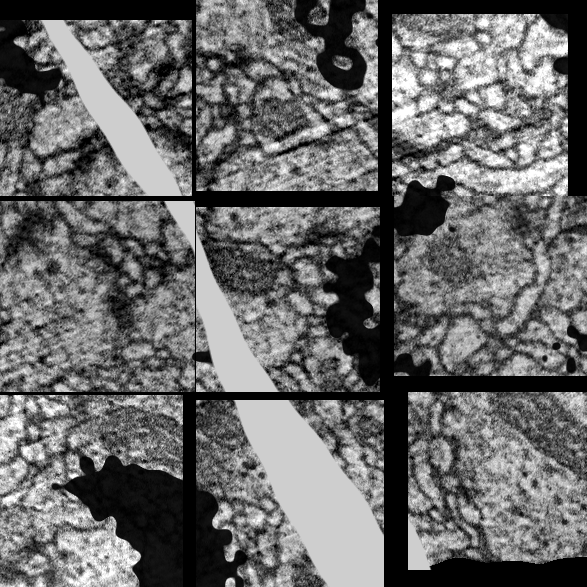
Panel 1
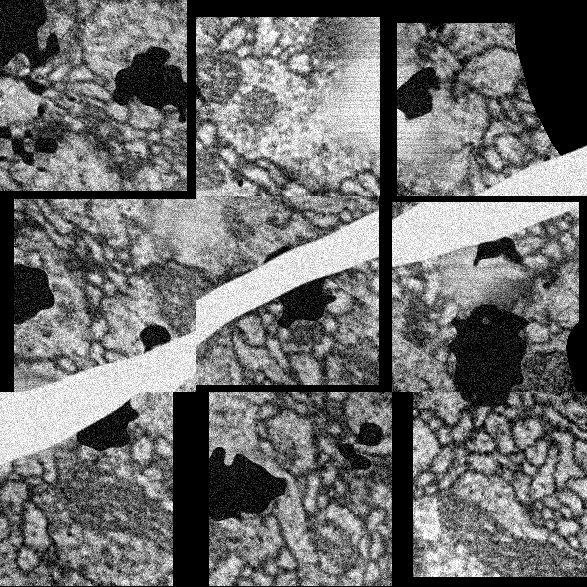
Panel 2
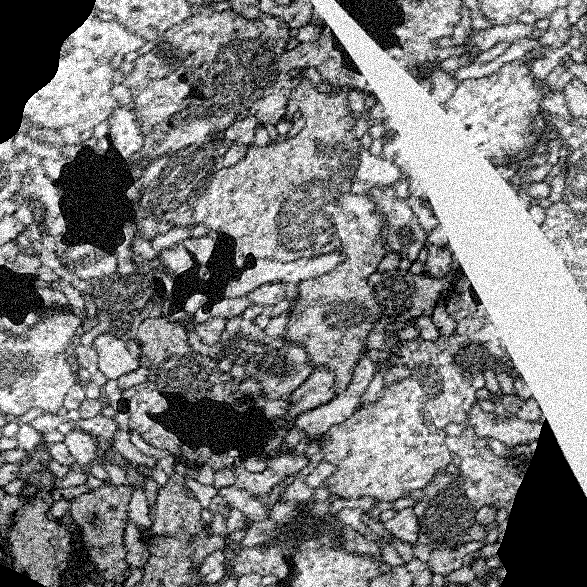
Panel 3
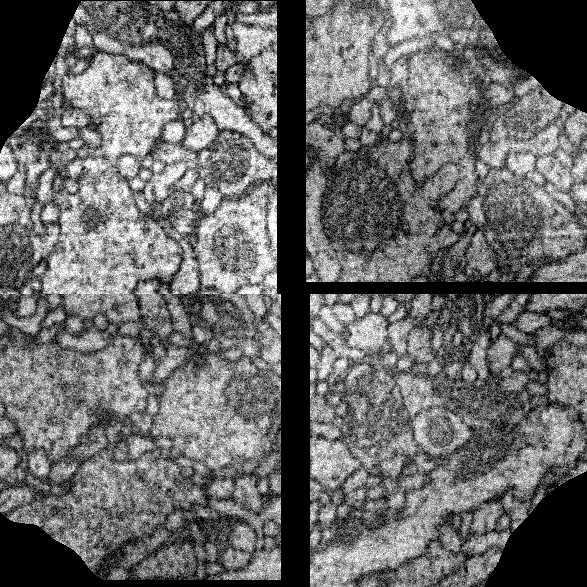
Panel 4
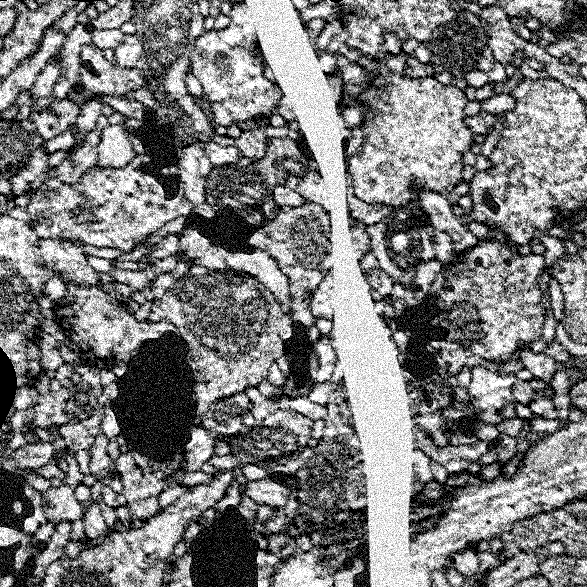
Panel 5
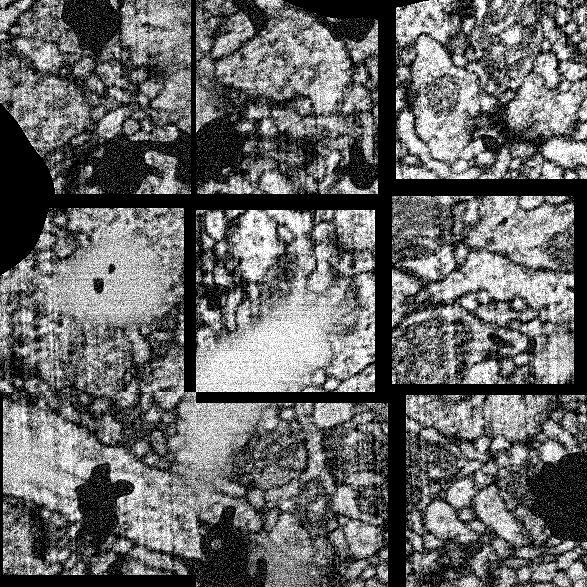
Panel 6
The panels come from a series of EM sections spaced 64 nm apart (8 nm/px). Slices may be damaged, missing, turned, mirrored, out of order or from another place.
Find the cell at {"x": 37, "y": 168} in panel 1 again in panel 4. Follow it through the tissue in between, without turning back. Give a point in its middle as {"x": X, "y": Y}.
{"x": 320, "y": 1}

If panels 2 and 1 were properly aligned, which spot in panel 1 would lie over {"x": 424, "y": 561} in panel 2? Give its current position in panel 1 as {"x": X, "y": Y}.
{"x": 483, "y": 443}

